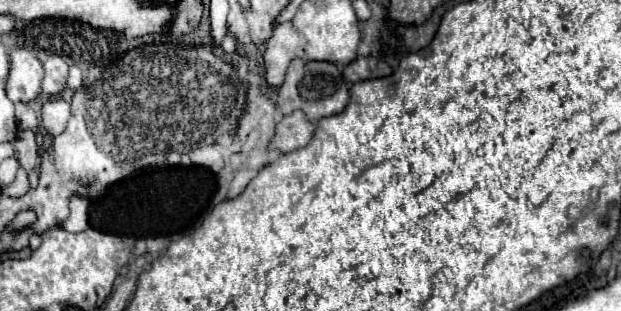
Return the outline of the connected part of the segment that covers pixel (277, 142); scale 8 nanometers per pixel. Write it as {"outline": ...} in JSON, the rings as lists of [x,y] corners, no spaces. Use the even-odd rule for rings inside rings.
{"outline":[[[293,111],[291,115],[285,115],[277,123],[275,135],[269,141],[269,149],[279,151],[279,153],[291,153],[295,149],[301,149],[311,139],[313,129],[315,129],[315,125],[311,121],[307,121],[307,117],[303,117],[303,113]]]}

